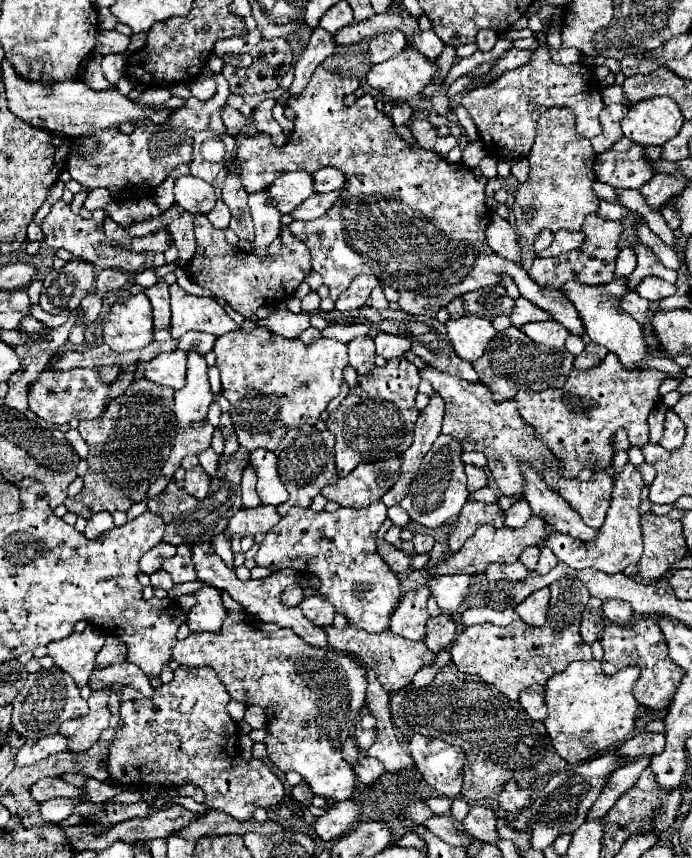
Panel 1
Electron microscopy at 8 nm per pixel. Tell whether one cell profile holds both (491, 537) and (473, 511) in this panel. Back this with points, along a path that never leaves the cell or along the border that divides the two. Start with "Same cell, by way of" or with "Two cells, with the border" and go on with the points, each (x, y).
Two cells, with the border (450, 554), (458, 553), (459, 549), (462, 549), (462, 546), (474, 536), (480, 526), (489, 524), (502, 528), (505, 525)

